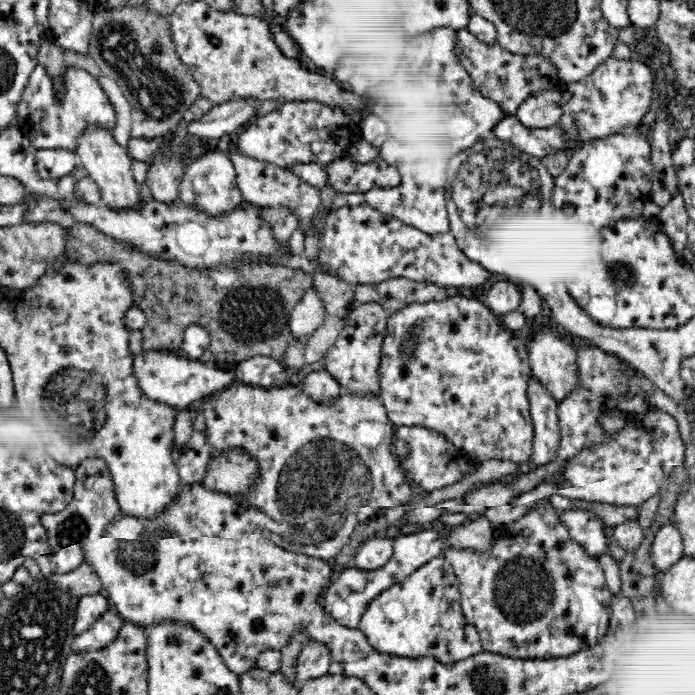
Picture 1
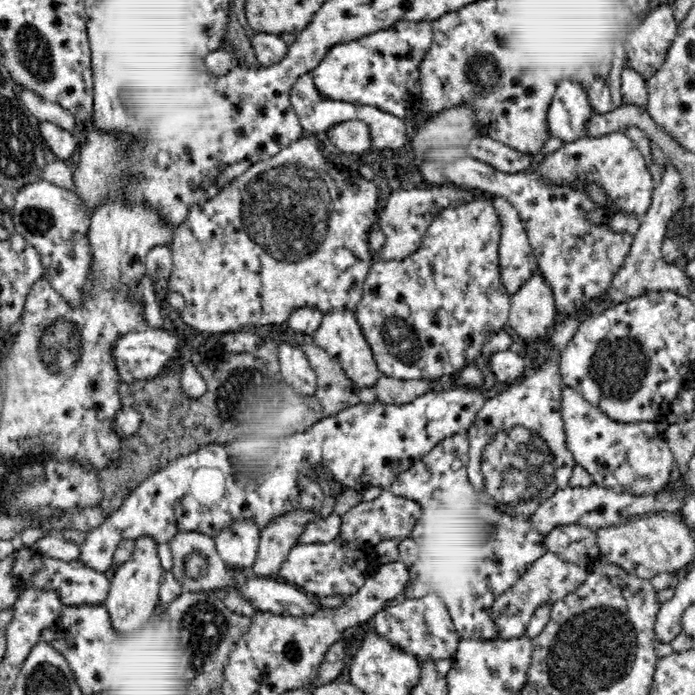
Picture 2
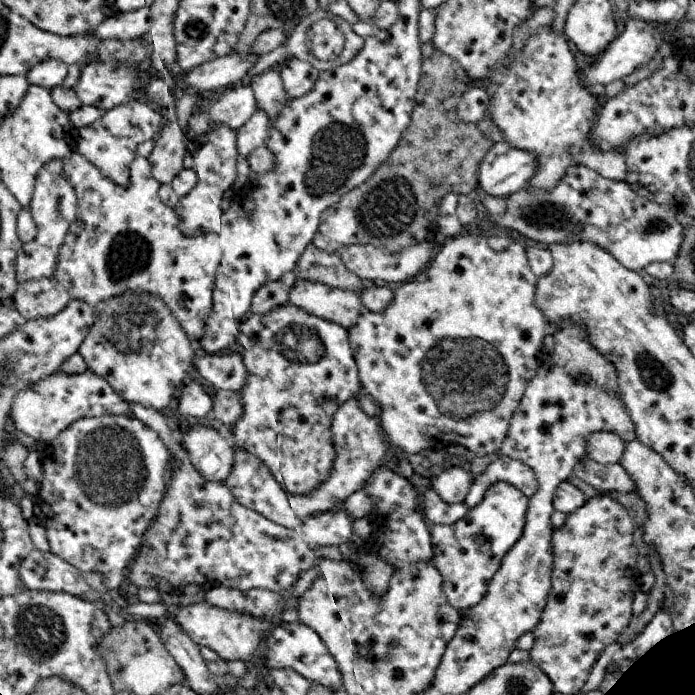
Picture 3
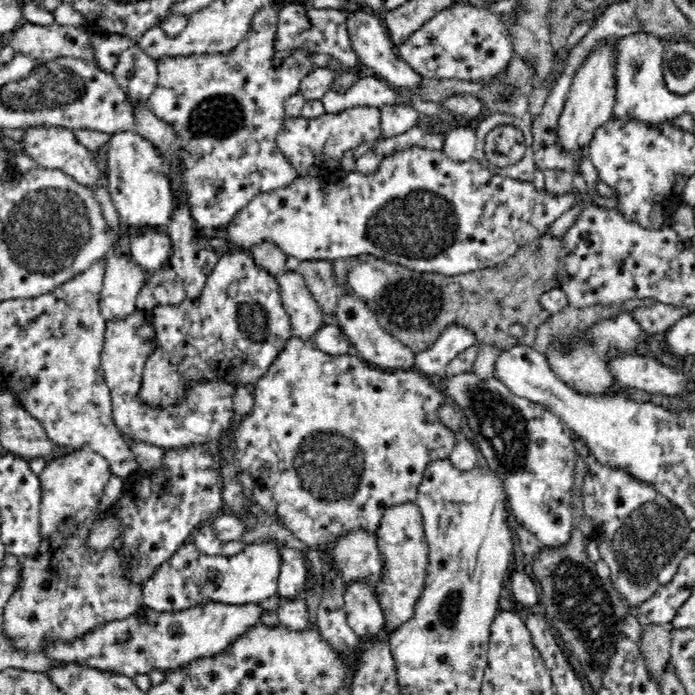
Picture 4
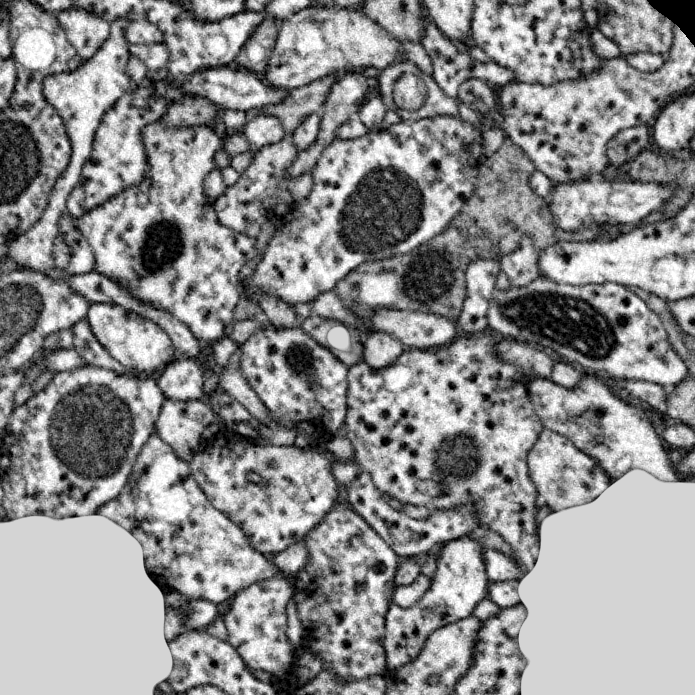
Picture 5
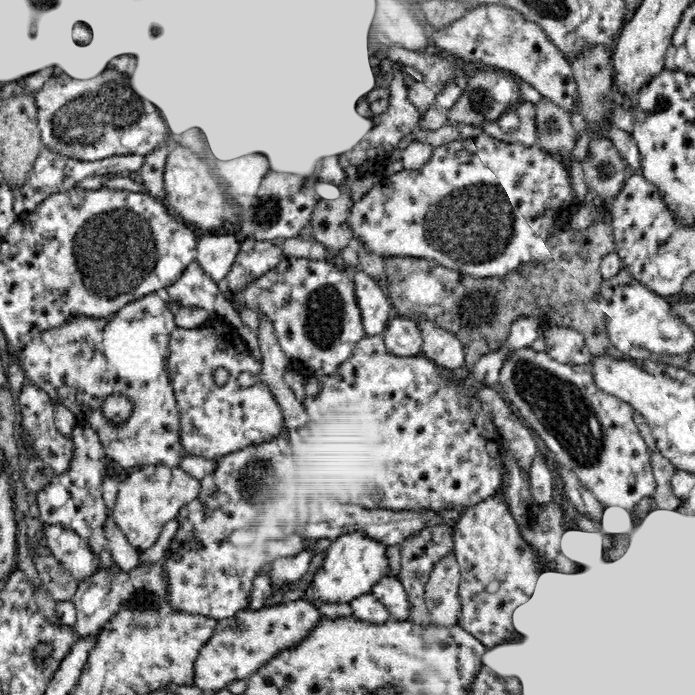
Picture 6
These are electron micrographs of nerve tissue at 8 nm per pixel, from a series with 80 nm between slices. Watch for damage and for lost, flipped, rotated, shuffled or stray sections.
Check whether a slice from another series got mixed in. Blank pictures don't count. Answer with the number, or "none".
none

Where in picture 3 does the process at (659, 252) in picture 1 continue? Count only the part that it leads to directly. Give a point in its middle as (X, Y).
(104, 478)

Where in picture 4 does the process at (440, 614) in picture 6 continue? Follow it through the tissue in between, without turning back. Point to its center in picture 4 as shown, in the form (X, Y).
(365, 617)

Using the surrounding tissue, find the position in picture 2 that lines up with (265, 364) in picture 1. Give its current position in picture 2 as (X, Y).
(253, 348)

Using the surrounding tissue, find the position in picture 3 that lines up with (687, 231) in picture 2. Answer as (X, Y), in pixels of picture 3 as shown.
(136, 617)

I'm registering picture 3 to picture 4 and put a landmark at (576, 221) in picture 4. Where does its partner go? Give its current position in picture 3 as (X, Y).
(429, 32)

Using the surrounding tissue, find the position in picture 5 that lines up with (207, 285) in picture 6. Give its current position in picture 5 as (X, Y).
(188, 409)

